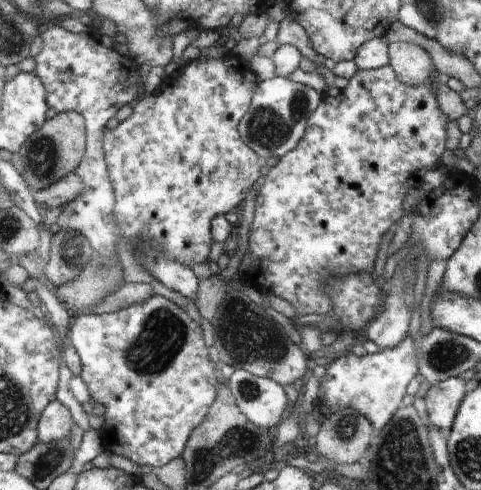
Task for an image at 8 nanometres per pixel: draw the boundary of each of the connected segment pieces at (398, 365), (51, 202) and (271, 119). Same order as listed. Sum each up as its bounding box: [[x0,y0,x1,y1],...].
[[319,334,420,432],[33,173,82,209],[240,77,320,158]]

